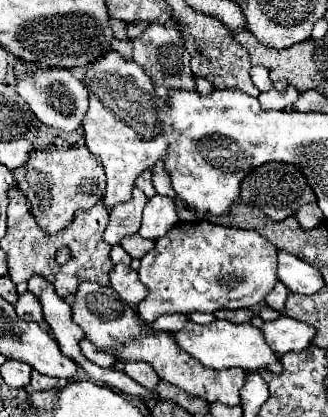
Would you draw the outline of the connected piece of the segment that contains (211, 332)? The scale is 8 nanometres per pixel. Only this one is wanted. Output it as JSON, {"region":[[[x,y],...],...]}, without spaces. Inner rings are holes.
{"region":[[[215,321],[211,325],[197,325],[189,323],[185,329],[175,333],[175,341],[197,361],[201,361],[209,369],[231,369],[231,367],[241,367],[247,371],[259,371],[259,369],[269,369],[273,373],[281,373],[281,361],[279,355],[265,345],[265,337],[261,329],[253,327],[251,323],[241,323],[233,325],[229,321]]]}

